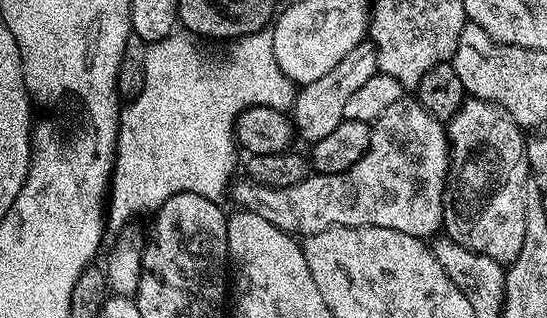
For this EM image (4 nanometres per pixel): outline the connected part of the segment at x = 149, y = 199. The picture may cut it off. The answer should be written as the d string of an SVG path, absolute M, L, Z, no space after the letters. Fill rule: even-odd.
M176 31L171 36L161 39L160 41L152 41L147 46L147 54L145 55L145 75L148 79L155 79L155 77L164 77L167 80L167 85L171 88L171 94L166 97L163 93L151 93L152 91L145 91L141 95L137 95L128 105L131 105L122 110L119 114L119 138L117 139L117 147L115 148L115 170L111 172L111 187L109 190L109 204L105 210L105 221L108 226L111 225L115 231L122 231L132 224L134 217L139 217L142 213L150 214L152 211L158 210L159 206L164 201L176 193L192 193L193 195L201 195L210 201L222 202L223 196L228 196L229 186L232 184L235 173L235 153L237 154L237 122L239 116L249 107L273 107L274 109L282 109L284 111L290 110L291 106L295 104L295 95L297 86L294 81L288 79L285 71L281 71L281 67L277 63L277 59L273 55L273 39L270 32L264 31L262 33L250 33L247 37L240 37L234 42L235 45L227 53L227 58L224 61L219 61L216 65L206 65L203 62L203 57L199 54L196 38L188 35L183 31ZM178 101L183 101L183 106L178 105ZM175 165L188 165L187 177L183 177L175 186L171 186L171 181L167 176L174 171Z

